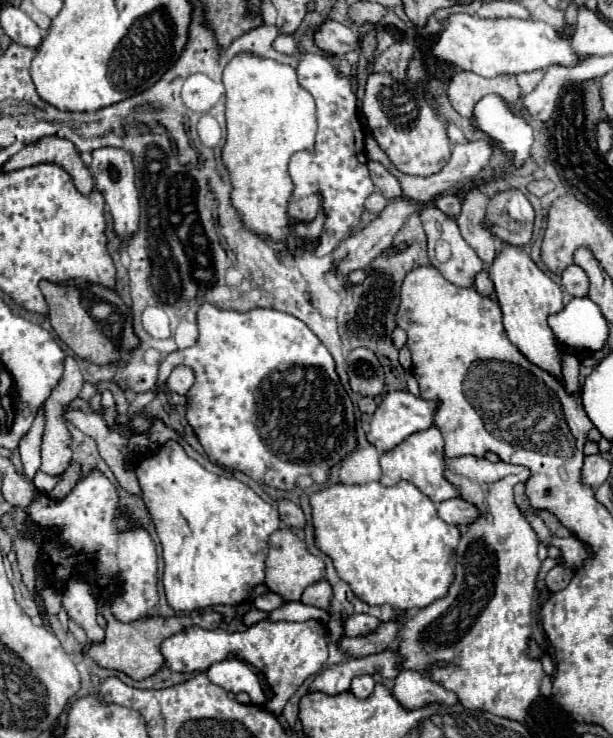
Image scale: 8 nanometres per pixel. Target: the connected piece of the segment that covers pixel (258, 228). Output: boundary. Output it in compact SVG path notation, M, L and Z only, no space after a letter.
M250 52L236 54L224 68L226 88L226 144L222 160L230 170L234 184L232 204L242 214L242 222L256 234L268 234L274 240L296 236L314 246L320 236L324 214L310 224L290 226L286 202L292 192L288 160L296 150L312 150L316 136L316 108L312 96L298 84L296 70L272 58Z

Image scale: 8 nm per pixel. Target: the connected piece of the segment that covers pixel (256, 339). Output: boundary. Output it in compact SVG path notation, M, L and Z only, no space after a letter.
M204 302L198 308L198 340L186 350L176 350L160 364L158 388L162 388L174 366L190 366L196 382L188 392L186 420L194 428L210 462L244 472L254 482L278 490L294 488L298 476L326 482L328 470L356 448L356 424L352 400L344 392L326 346L298 318L272 310L254 308L248 312L224 310Z

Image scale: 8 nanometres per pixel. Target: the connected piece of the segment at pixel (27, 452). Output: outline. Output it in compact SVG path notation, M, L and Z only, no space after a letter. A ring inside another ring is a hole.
M40 406L32 428L20 440L20 446L18 446L23 472L26 472L26 477L31 482L40 469L40 442L42 442L42 434L44 434L44 424L46 424L46 410L44 410L44 406Z

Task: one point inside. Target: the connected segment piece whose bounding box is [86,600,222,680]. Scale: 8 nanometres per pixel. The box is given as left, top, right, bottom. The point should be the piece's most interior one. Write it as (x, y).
(131, 647)

